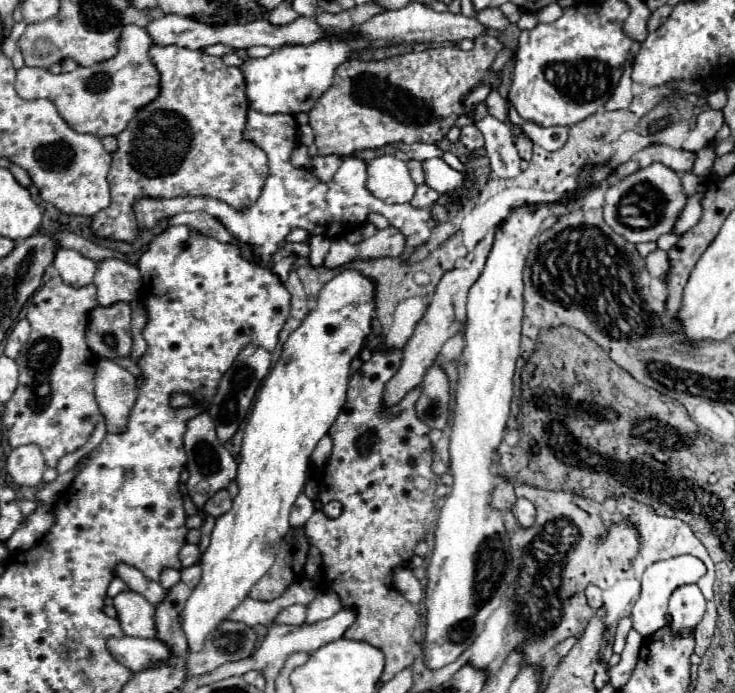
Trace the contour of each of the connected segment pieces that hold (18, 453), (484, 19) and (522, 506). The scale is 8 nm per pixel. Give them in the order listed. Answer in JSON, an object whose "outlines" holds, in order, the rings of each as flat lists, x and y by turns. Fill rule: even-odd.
{"outlines":[[[35,444,13,448,7,456,7,472,19,486,37,486,43,480,45,460]],[[483,8,481,12,477,12,477,20,493,30,505,30,509,26,509,20,499,8]],[[517,498,513,506,513,514,521,524,521,528,529,528,535,522,535,506,527,498]]]}

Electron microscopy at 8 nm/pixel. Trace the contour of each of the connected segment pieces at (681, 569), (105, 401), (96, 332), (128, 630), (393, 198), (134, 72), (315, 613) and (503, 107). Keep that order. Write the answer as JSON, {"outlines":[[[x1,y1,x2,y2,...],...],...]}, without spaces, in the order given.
{"outlines":[[[683,554,683,556,675,556,669,560,651,564,641,578,641,596,633,606,633,614,631,614,633,628,645,638,651,636,651,632,657,632,659,628,663,628,667,624,667,602,669,602,673,590,679,586,685,586,685,584,695,584,701,576,705,576,705,572,707,572,705,564,691,554]],[[99,360,95,374,95,398,107,420,109,432,123,432,129,410,135,404,135,376,111,360]],[[115,302,107,308,97,306,87,326,87,346,91,352,117,358,129,356,131,350,131,302]],[[121,592,113,598,121,628,127,636,155,638,155,608,137,592]],[[391,154,373,158,367,168,367,188,387,204,403,204,415,196,415,182,403,160]],[[129,24,121,32,119,52,111,60,103,60,93,66,77,66,73,72,61,74,51,74,47,68,23,66,17,70,15,90,25,100,51,100,61,118,75,132,93,134,99,138,119,136,135,118,135,112,159,96,159,70,149,58,151,44,153,40,145,28]],[[321,590,317,598,307,606,307,622,319,622,325,618,331,618,335,612,341,610,341,600,335,592,331,590]],[[493,90,489,96,487,96,487,100,485,100,485,104,487,104,487,110,489,110,489,114,491,116,495,116,497,120,501,120,501,122,507,122,507,100,497,92,497,90]]]}

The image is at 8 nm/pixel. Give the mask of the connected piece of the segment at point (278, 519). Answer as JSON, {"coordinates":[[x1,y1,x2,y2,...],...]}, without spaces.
{"coordinates":[[353,268,333,276,319,290,317,306,287,338,279,362,267,374,243,434,237,472,239,494,233,498,233,508,215,522,211,544,199,562,203,578,181,612,189,650,201,650,207,634,247,598,251,586,273,566,279,542,291,528,289,512,303,492,311,452,341,412,351,360,371,334,375,288,371,278]]}

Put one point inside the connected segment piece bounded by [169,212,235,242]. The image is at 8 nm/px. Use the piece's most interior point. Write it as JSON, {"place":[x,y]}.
{"place":[206,224]}

